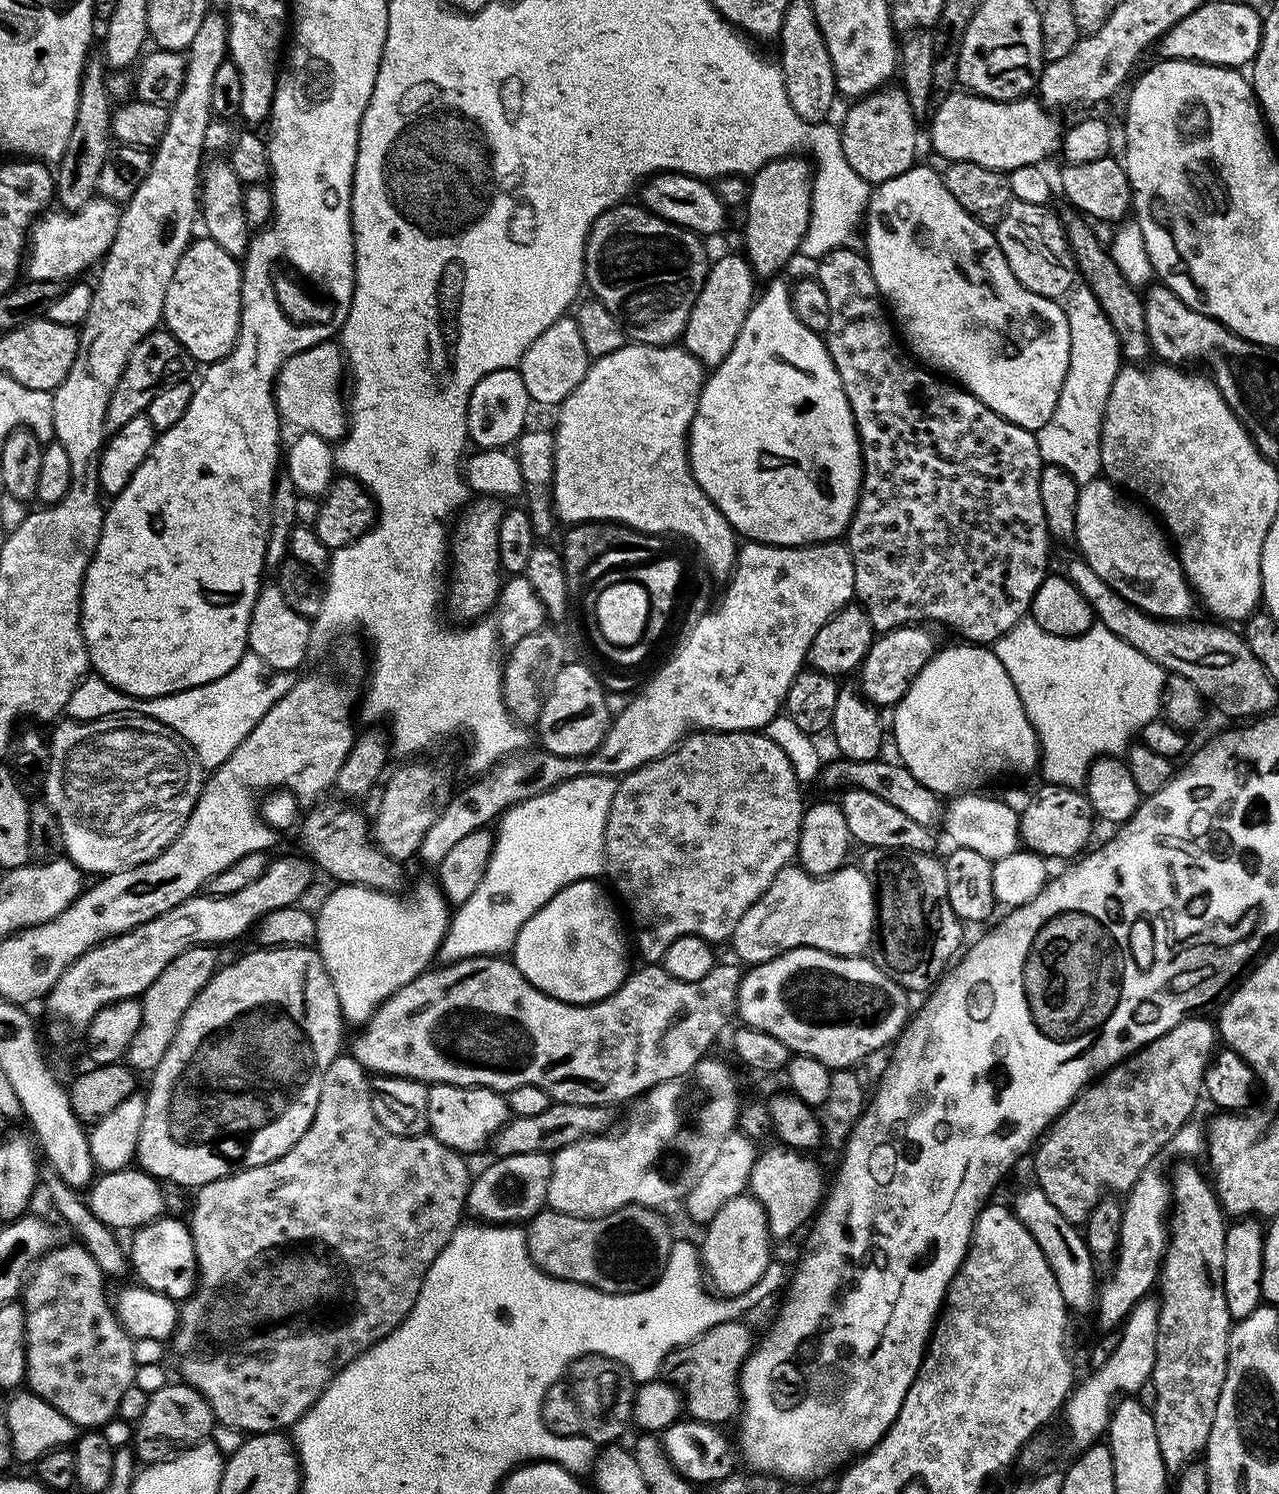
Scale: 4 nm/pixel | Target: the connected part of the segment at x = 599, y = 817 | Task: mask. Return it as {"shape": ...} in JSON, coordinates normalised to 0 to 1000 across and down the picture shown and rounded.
{"shape":[[[453,519],[448,522],[439,523],[430,529],[422,530],[418,534],[410,535],[407,538],[403,538],[401,541],[397,541],[393,546],[390,547],[391,555],[387,555],[386,557],[386,564],[383,577],[380,580],[380,585],[377,585],[377,590],[374,590],[374,596],[371,596],[371,598],[367,598],[367,601],[364,601],[364,604],[353,611],[350,624],[347,626],[348,631],[353,632],[355,636],[372,636],[375,639],[396,638],[396,635],[398,637],[403,633],[408,620],[425,605],[430,604],[430,601],[433,601],[433,598],[436,598],[440,594],[453,589],[468,587],[472,584],[472,556],[474,556],[477,537],[482,531],[482,525],[482,523],[478,519]]]}

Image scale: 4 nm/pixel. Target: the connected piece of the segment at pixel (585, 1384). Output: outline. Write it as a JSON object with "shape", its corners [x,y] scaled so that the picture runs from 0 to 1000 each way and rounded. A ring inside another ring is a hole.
{"shape":[[[468,906],[453,908],[447,911],[443,918],[443,924],[447,930],[449,938],[455,944],[455,959],[466,968],[478,968],[494,953],[494,939],[497,935],[498,924],[488,913]]]}

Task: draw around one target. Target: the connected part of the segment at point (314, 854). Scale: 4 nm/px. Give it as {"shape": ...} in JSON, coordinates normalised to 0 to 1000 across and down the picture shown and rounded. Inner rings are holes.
{"shape":[[[272,537],[253,537],[248,537],[242,543],[245,544],[239,548],[238,546],[233,552],[235,565],[238,568],[237,570],[240,575],[249,583],[251,581],[255,586],[260,586],[266,592],[282,592],[287,594],[296,594],[299,597],[306,598],[313,596],[316,592],[317,579],[306,576],[295,566],[291,561],[289,547],[285,546],[281,540]]]}

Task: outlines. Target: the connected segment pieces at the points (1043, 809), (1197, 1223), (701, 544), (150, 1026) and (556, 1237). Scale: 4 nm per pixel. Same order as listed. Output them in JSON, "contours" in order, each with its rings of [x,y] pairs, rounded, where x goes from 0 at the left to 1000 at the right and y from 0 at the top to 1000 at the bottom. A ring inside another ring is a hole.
{"contours":[[[[819,523],[814,525],[808,531],[807,536],[797,541],[798,566],[817,574],[826,573],[831,577],[837,576],[851,567],[851,562],[854,560],[855,550],[854,540],[847,529]]],[[[919,778],[915,782],[915,824],[913,835],[910,837],[910,845],[905,855],[905,893],[904,908],[899,926],[905,930],[904,942],[900,943],[905,960],[905,971],[909,971],[910,980],[914,986],[922,986],[936,977],[944,969],[946,954],[952,941],[952,933],[955,933],[955,925],[959,922],[960,899],[965,886],[959,874],[957,865],[957,840],[961,820],[957,819],[959,812],[954,807],[954,801],[949,797],[945,788],[938,785],[935,778]]],[[[500,229],[489,230],[487,233],[480,234],[480,237],[467,238],[461,243],[460,250],[452,256],[452,258],[443,266],[436,271],[438,279],[433,286],[433,317],[432,318],[432,339],[435,349],[442,348],[442,351],[457,351],[459,348],[477,348],[482,351],[489,351],[493,353],[498,353],[500,356],[507,357],[520,357],[526,356],[529,359],[536,359],[544,363],[549,374],[554,377],[557,386],[564,390],[572,386],[572,381],[575,379],[575,371],[577,369],[576,357],[572,355],[571,349],[558,339],[557,334],[546,325],[546,323],[541,317],[541,312],[538,309],[538,289],[541,286],[541,280],[544,276],[544,272],[547,268],[547,261],[550,259],[552,247],[536,235],[534,232],[517,232],[515,230],[502,230]]],[[[156,632],[154,635],[142,636],[136,644],[117,657],[117,660],[113,663],[113,666],[109,667],[111,673],[111,687],[108,687],[108,692],[102,697],[99,705],[99,712],[104,718],[107,719],[118,719],[122,717],[124,711],[127,711],[127,705],[133,703],[133,697],[136,697],[136,692],[139,692],[139,687],[149,676],[149,671],[155,668],[156,663],[164,657],[170,647],[169,643],[168,634]]],[[[491,806],[471,815],[446,814],[439,811],[426,810],[417,814],[411,819],[411,834],[414,842],[427,853],[437,857],[445,857],[450,859],[457,859],[460,862],[468,862],[471,865],[500,865],[509,860],[519,850],[519,846],[525,839],[527,831],[525,825],[517,812],[512,809],[501,806]]]]}

